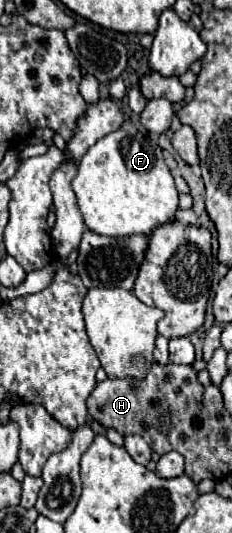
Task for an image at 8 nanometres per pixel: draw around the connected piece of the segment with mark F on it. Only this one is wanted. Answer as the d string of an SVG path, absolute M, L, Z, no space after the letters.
M117 129L105 137L101 137L81 159L79 171L71 181L71 187L77 195L77 207L83 215L85 227L97 235L105 237L125 237L125 235L149 235L159 223L171 219L177 211L179 199L173 183L173 175L163 163L163 151L155 139L149 135L129 135L125 129Z

